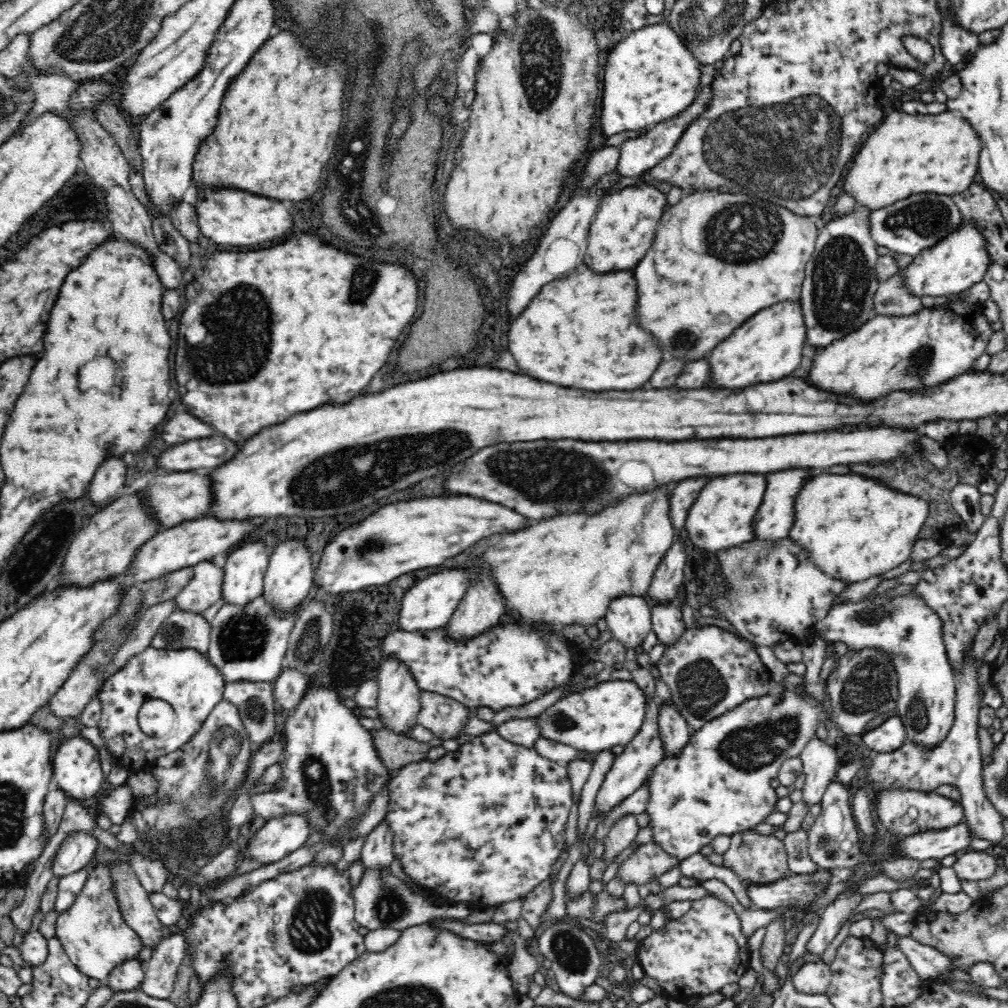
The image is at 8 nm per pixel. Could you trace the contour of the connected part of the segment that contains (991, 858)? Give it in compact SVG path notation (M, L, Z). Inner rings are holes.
M983 851L967 852L953 865L960 882L989 879L998 867L998 856Z

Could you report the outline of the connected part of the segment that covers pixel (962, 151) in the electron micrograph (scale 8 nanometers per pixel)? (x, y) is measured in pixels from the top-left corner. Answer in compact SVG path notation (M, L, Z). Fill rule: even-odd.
M902 110L893 111L874 129L874 132L866 138L866 142L862 144L862 148L858 150L858 154L854 156L854 162L844 178L844 194L850 194L851 198L854 198L857 208L864 210L868 208L871 212L878 210L878 208L886 208L902 198L908 198L912 194L923 194L923 193L933 193L942 194L952 197L956 194L964 193L975 181L978 179L978 154L980 154L980 139L976 137L976 131L970 127L970 124L966 123L960 114L955 111L946 111L937 115L911 115Z

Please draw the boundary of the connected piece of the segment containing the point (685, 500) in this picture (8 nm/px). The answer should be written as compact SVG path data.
M698 478L698 480L684 480L682 484L678 484L672 494L670 494L670 510L668 516L674 530L679 531L684 528L686 514L690 504L694 504L694 500L698 498L698 492L704 488L708 478Z

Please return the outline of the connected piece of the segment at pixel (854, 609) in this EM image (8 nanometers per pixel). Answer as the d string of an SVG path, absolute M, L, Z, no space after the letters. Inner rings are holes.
M914 592L894 600L888 600L888 596L883 595L873 601L866 598L859 603L836 605L829 609L829 613L814 627L818 636L828 640L829 644L844 642L850 647L850 650L880 649L888 653L898 673L898 689L900 689L898 706L892 716L902 720L908 741L916 745L920 751L931 751L944 742L950 730L954 728L957 689L955 672L949 664L942 642L942 631L940 631L942 620L938 618L938 613L926 608L922 599L914 597Z

